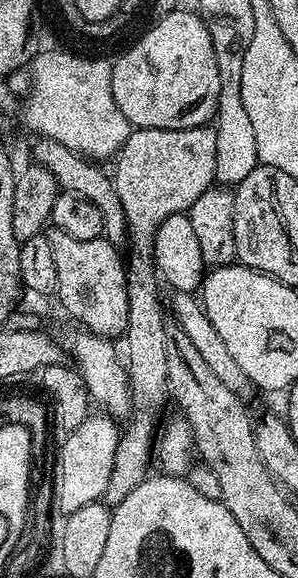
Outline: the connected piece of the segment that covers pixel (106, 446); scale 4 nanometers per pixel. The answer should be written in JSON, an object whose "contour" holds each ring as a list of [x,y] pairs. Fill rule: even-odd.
{"contour":[[[106,412],[88,413],[87,419],[76,430],[70,431],[67,438],[59,446],[59,455],[53,458],[53,473],[50,475],[51,496],[53,506],[66,514],[77,512],[85,504],[93,504],[100,501],[106,495],[109,486],[109,475],[113,472],[113,456],[117,452],[121,426],[116,419]]]}

